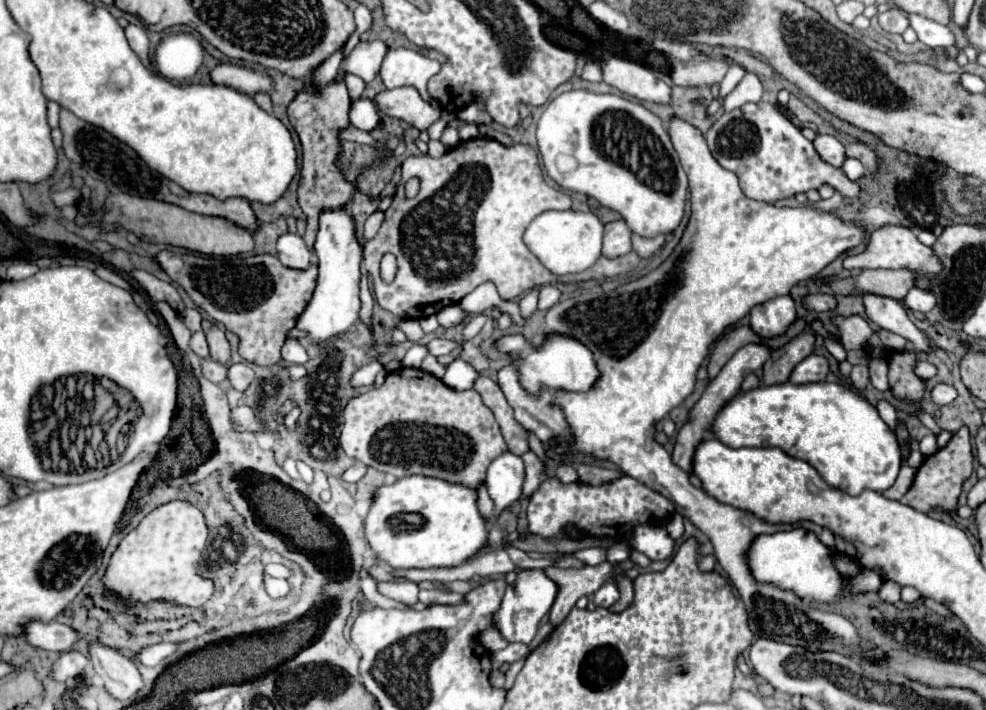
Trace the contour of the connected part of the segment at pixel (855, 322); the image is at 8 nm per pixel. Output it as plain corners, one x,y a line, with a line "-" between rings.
848,316
848,318
836,318
838,322
838,330
840,330
840,338
842,338
842,346
846,350
858,350
864,348
870,340
870,336
874,334
870,324
862,318
862,316

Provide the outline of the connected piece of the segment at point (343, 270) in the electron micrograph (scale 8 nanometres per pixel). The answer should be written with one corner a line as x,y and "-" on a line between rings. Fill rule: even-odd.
340,206
336,210
322,210
318,220
318,234
314,242
314,254
318,256
318,282
312,300
298,318
298,328
306,330
314,344
346,332
358,322
360,310
360,262
362,244
356,238
356,224
352,214

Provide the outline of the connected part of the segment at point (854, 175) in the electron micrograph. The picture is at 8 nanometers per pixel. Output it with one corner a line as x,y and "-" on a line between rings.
846,158
842,170
844,170
844,172
848,174
848,178
852,178
852,180
860,180
860,178
866,174
864,166
862,166
856,158

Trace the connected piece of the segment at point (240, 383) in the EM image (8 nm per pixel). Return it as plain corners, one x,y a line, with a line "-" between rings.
246,362
232,364
232,366
228,368
228,380
230,380
230,384
232,384
236,390
244,392
244,390
250,386
250,382
254,380
254,370
252,370
252,366
246,364

